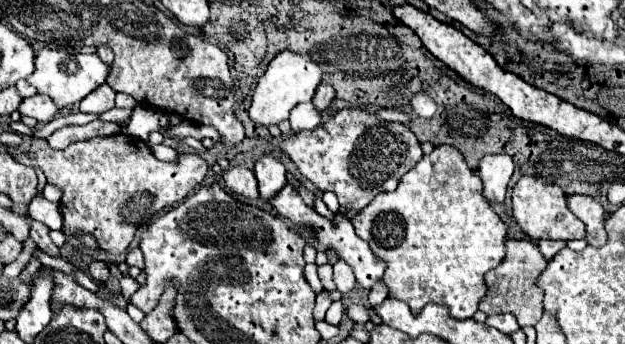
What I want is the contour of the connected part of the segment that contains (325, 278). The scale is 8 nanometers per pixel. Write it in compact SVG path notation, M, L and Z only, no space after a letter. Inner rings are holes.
M324 264L318 268L318 276L322 280L322 286L324 290L334 290L334 282L332 282L332 266L330 264Z

